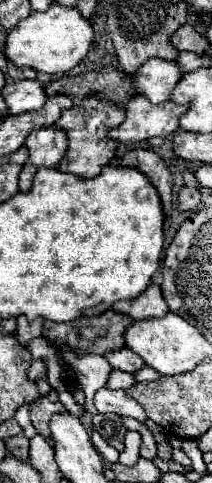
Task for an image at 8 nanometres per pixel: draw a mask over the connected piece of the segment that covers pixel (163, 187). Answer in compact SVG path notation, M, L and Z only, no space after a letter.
M133 149L133 151L125 153L125 157L121 159L121 165L139 169L151 181L151 185L159 193L163 213L165 213L165 219L167 219L169 213L171 213L173 197L171 197L171 173L169 173L165 161L151 149Z

